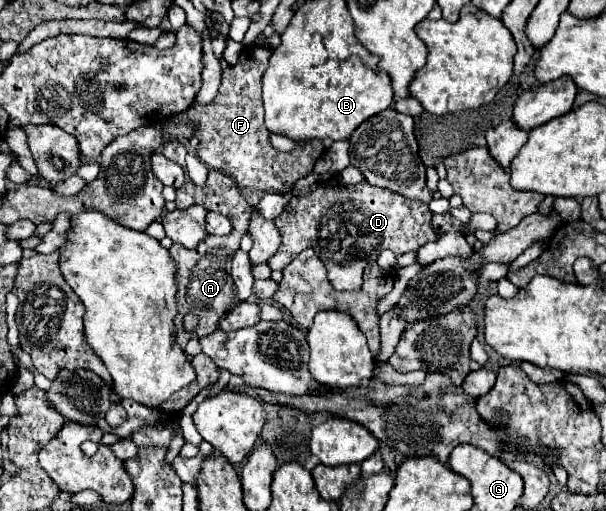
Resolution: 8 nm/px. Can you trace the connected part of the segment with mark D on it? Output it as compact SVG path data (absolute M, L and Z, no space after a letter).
M330 180L318 184L308 198L292 198L284 212L274 220L282 234L278 252L268 260L272 270L284 270L294 256L304 248L314 248L328 270L330 284L336 290L358 290L362 286L362 270L374 262L382 250L392 250L396 256L404 252L416 252L422 244L436 240L440 234L432 230L432 212L418 200L408 200L384 188L374 188L360 182L352 188L330 184Z

